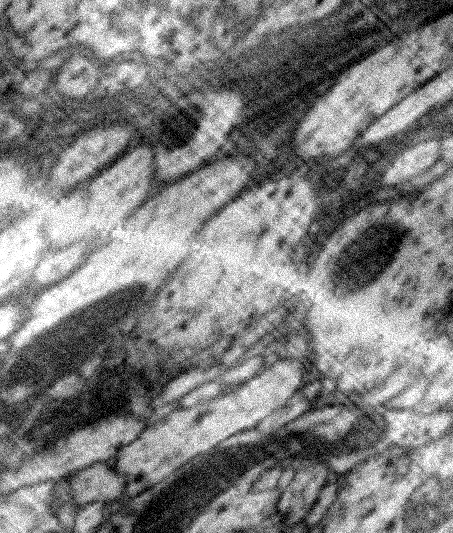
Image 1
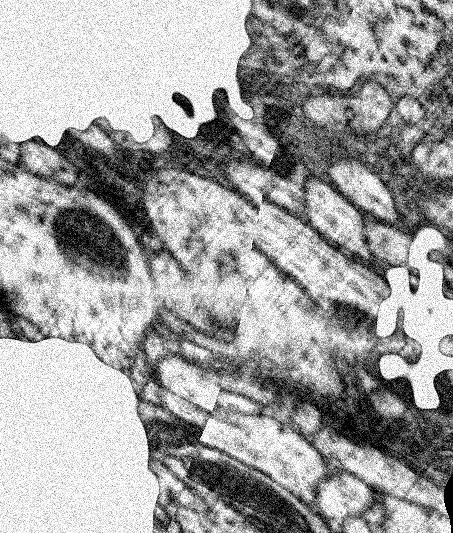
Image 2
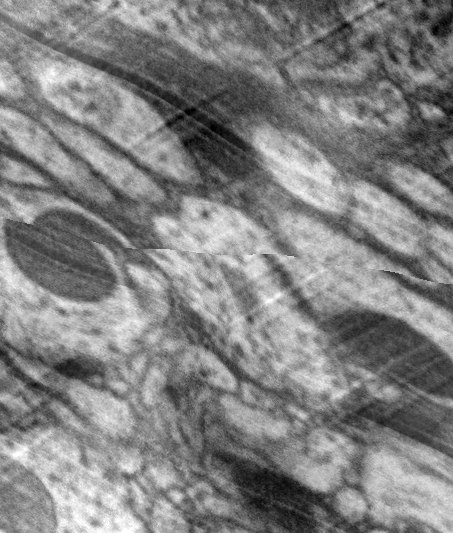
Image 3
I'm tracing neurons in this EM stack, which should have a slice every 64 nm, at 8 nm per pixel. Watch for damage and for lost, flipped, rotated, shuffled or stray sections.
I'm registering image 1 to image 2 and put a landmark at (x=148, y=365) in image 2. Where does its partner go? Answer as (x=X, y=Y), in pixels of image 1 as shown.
(x=305, y=376)

